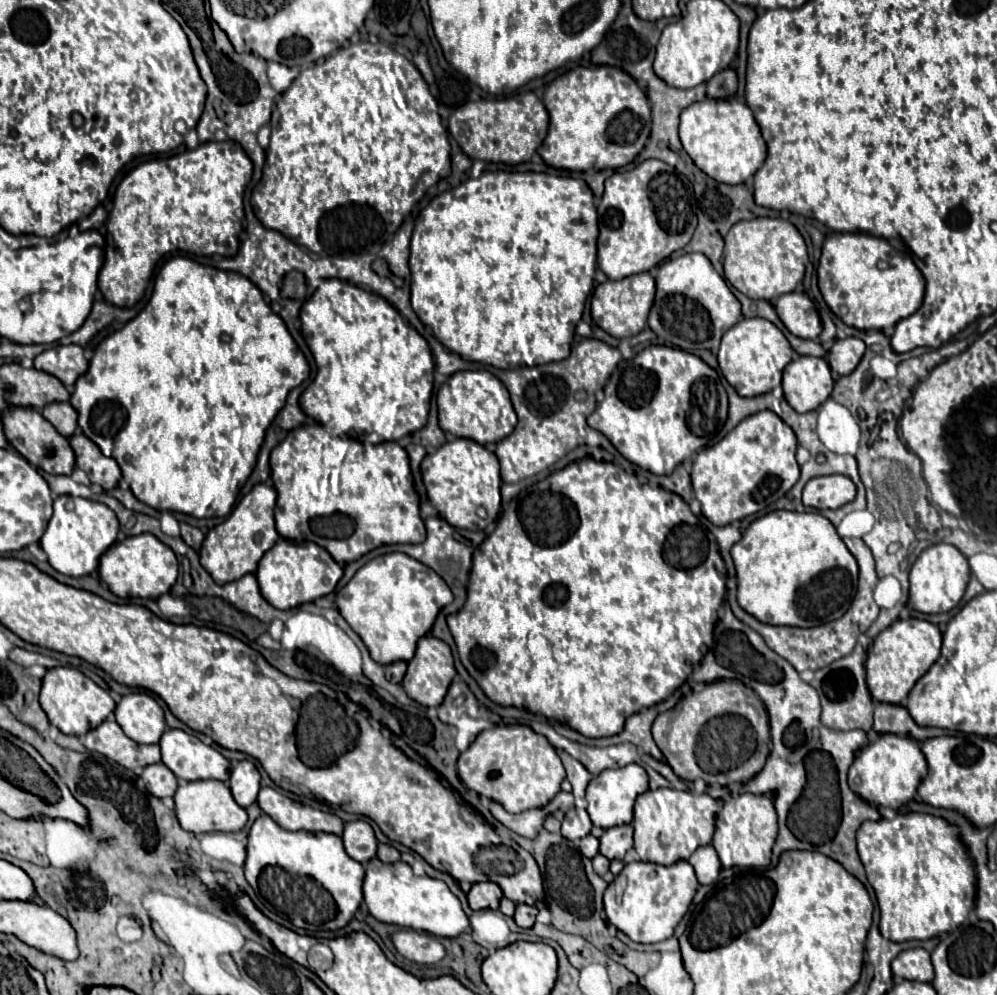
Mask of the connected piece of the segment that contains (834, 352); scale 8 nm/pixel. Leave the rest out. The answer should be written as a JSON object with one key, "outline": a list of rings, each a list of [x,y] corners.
{"outline":[[[856,337],[838,339],[832,345],[832,349],[828,351],[828,365],[840,377],[850,375],[856,369],[856,365],[860,363],[864,351],[866,351],[866,345],[862,339],[856,339]]]}

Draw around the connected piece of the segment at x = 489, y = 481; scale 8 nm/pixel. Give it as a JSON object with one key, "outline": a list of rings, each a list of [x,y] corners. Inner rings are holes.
{"outline":[[[454,439],[452,443],[444,443],[442,447],[438,447],[432,455],[426,455],[422,465],[420,465],[420,473],[422,473],[422,481],[426,487],[426,495],[428,501],[434,505],[434,509],[438,511],[438,515],[442,519],[448,519],[448,523],[452,523],[452,527],[460,527],[460,529],[486,529],[488,523],[492,523],[498,515],[500,509],[500,465],[494,453],[490,453],[484,445],[472,441],[472,439]],[[478,509],[486,509],[486,519],[478,517]]]}

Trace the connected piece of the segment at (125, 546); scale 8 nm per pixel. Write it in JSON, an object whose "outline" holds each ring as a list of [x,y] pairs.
{"outline":[[[142,533],[136,537],[126,537],[114,543],[100,559],[100,579],[110,587],[110,591],[122,599],[126,597],[148,597],[158,599],[168,593],[178,579],[178,559],[174,551],[164,545],[152,533]]]}

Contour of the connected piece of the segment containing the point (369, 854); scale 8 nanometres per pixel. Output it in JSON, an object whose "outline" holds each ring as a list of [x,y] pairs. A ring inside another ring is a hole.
{"outline":[[[350,821],[350,823],[346,823],[344,833],[342,833],[342,841],[344,841],[346,853],[352,859],[356,859],[358,863],[366,863],[366,861],[376,857],[378,841],[376,841],[374,829],[366,821]]]}

